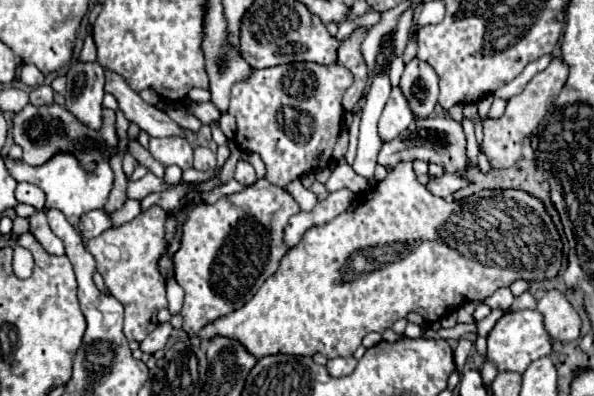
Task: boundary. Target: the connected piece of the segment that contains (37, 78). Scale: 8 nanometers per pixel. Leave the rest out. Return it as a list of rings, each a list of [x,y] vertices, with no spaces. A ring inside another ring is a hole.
[[[27,64],[21,68],[21,82],[27,84],[27,86],[41,86],[43,84],[43,74],[33,66],[33,64]]]

